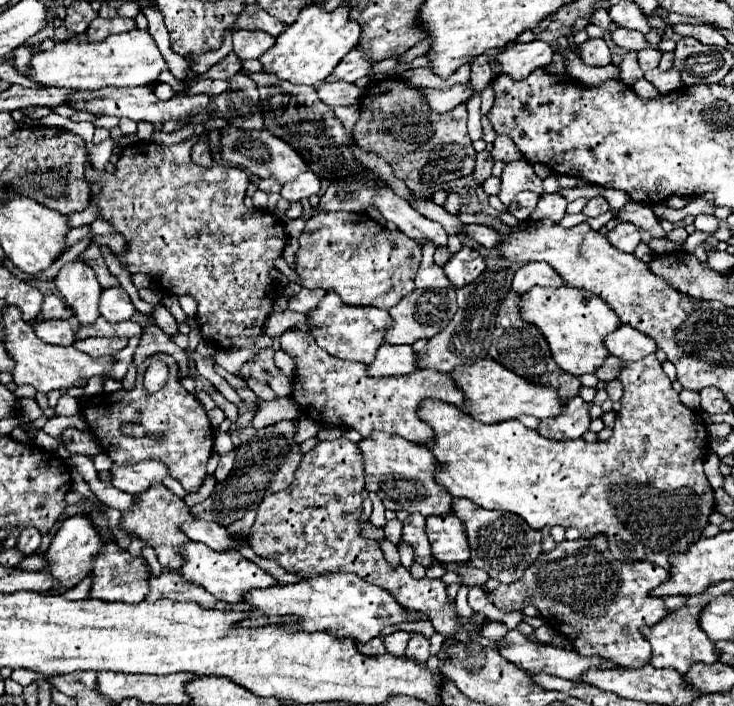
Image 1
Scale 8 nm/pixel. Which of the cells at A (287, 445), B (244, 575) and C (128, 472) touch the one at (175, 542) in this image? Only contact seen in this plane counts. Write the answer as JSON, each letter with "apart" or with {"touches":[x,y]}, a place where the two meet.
{"A":{"touches":[193,513]},"B":{"touches":[182,556]},"C":{"touches":[150,486]}}

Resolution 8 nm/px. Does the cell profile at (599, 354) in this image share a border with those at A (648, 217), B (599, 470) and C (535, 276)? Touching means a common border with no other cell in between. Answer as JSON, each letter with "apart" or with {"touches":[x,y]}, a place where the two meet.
{"A":"apart","B":"apart","C":{"touches":[541,286]}}

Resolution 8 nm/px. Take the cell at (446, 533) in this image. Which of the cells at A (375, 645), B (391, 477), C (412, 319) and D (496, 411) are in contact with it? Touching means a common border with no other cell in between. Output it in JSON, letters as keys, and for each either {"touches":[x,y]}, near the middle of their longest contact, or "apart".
{"A":"apart","B":{"touches":[438,514]},"C":"apart","D":"apart"}

